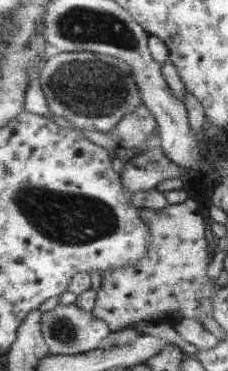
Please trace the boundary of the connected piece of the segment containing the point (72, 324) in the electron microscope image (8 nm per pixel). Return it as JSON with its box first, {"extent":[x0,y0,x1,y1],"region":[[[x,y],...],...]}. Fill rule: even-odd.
{"extent":[43,301,113,355],"region":[[[78,301],[72,304],[59,304],[44,313],[43,332],[53,355],[80,355],[105,348],[107,340],[113,334],[108,322],[100,319],[94,311],[86,311]]]}

